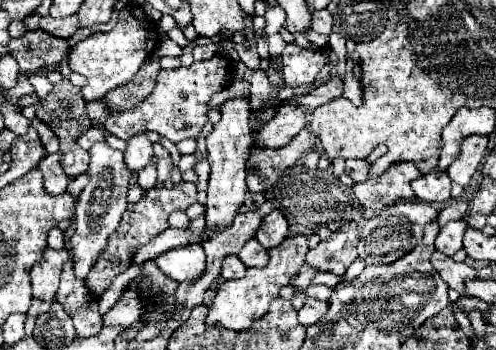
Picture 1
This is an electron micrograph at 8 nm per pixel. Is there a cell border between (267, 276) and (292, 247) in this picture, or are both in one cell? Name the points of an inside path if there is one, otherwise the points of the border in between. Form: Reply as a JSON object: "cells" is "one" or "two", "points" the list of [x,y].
{"cells":"one","points":[[277,270]]}

